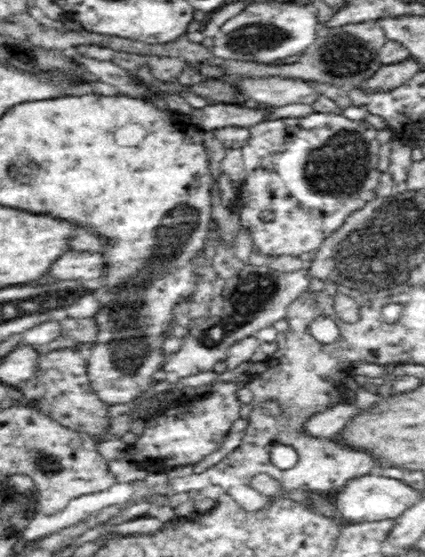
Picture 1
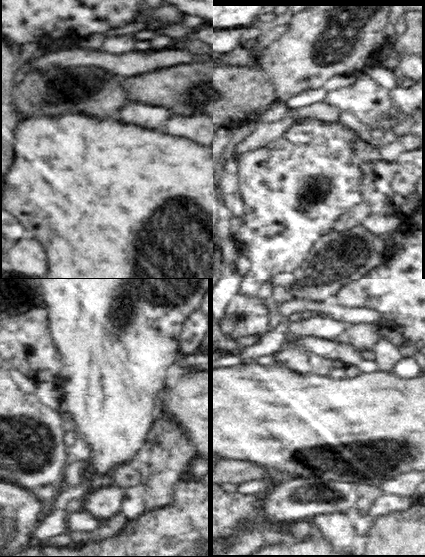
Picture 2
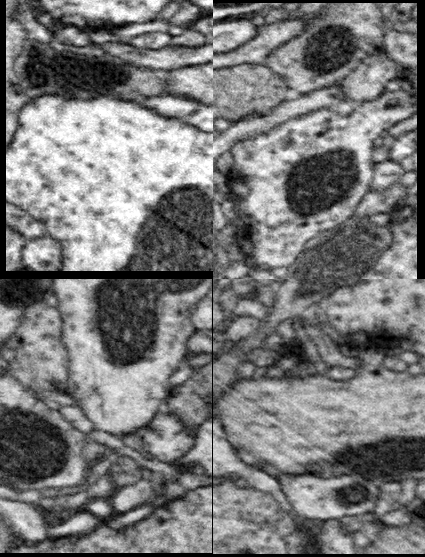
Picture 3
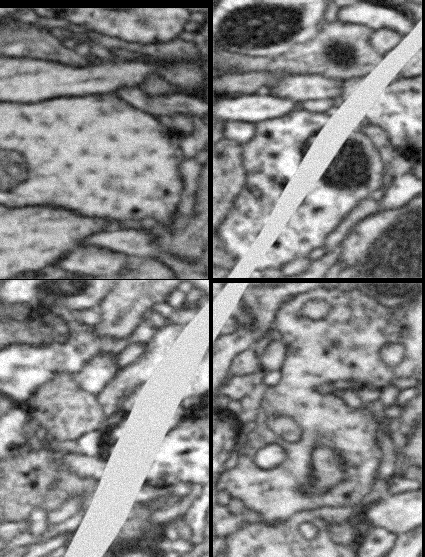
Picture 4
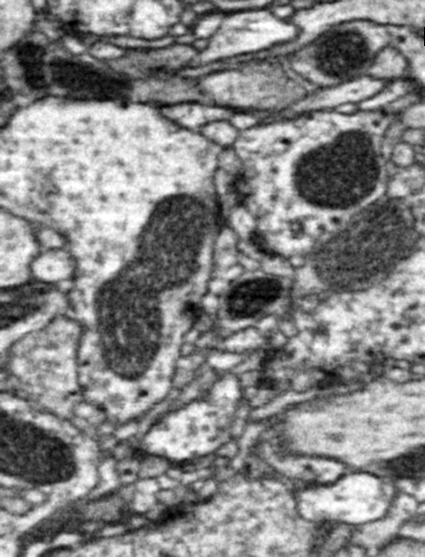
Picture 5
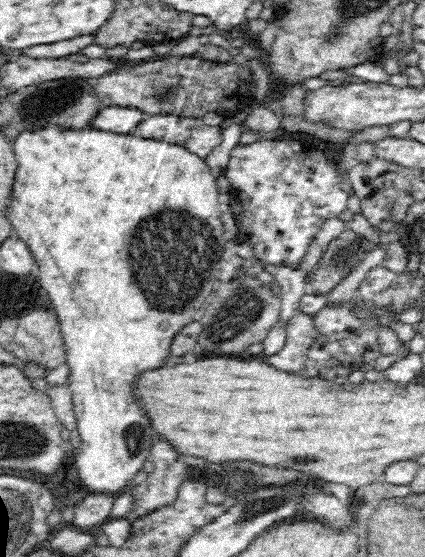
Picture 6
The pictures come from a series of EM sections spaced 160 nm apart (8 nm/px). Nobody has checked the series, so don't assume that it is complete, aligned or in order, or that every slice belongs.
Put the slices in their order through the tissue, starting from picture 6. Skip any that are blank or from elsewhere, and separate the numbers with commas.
6, 2, 3, 5, 1, 4

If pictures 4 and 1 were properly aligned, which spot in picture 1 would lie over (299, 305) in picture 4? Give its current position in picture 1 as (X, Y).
(297, 297)

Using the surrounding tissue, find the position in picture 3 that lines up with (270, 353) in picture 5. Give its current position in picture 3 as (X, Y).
(270, 349)

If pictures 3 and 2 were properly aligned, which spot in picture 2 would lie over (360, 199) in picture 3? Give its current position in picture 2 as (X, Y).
(365, 201)

